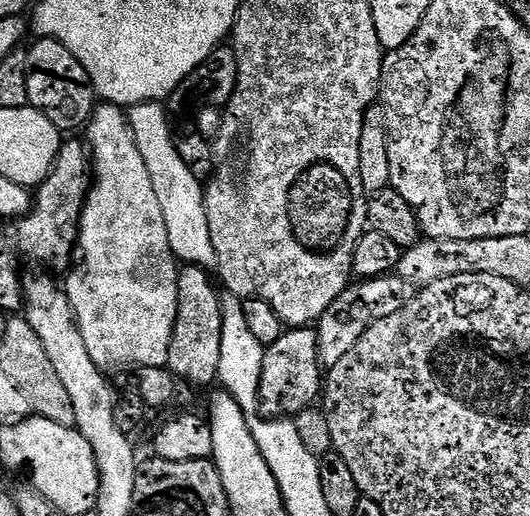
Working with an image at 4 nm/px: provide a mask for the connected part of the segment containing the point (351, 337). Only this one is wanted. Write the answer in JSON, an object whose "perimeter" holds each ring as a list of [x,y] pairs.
{"perimeter":[[[396,274],[351,283],[350,287],[340,294],[340,298],[336,298],[332,306],[328,306],[328,310],[316,324],[318,360],[323,369],[329,370],[336,366],[336,362],[340,362],[340,358],[344,358],[344,354],[348,354],[348,350],[352,350],[352,346],[360,342],[362,335],[373,324],[380,322],[380,318],[388,318],[388,314],[396,314],[396,310],[406,305],[414,295],[414,285],[404,282],[404,278]]]}

